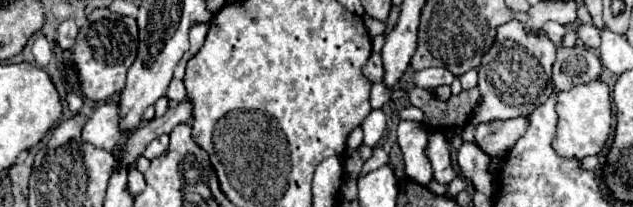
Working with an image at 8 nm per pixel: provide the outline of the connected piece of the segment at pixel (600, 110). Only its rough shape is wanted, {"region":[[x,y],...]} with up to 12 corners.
{"region":[[598,80],[558,92],[552,148],[598,154],[610,134],[610,90]]}

